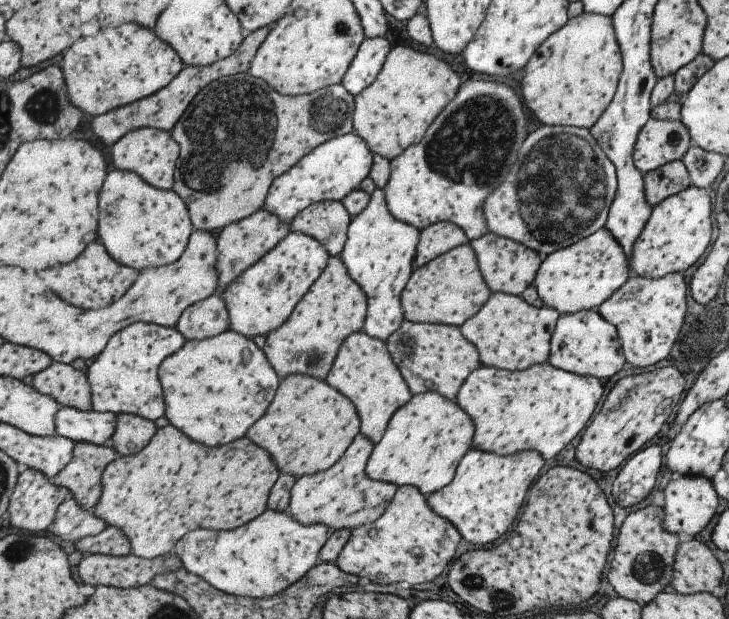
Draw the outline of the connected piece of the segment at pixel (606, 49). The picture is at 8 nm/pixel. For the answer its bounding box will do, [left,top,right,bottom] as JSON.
[524,13,623,129]

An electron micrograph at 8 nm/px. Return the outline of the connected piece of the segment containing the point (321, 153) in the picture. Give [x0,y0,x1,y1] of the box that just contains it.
[262,132,374,224]

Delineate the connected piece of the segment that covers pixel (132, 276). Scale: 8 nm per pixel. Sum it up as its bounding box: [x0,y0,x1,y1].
[40,242,138,310]

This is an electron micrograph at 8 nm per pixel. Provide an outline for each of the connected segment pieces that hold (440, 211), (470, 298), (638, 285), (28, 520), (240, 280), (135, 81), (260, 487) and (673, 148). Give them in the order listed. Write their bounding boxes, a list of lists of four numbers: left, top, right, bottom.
[[383,75,528,241],[401,243,491,328],[596,272,686,368],[7,469,70,532],[220,231,330,339],[62,24,184,117],[93,425,280,559],[633,118,691,175]]

